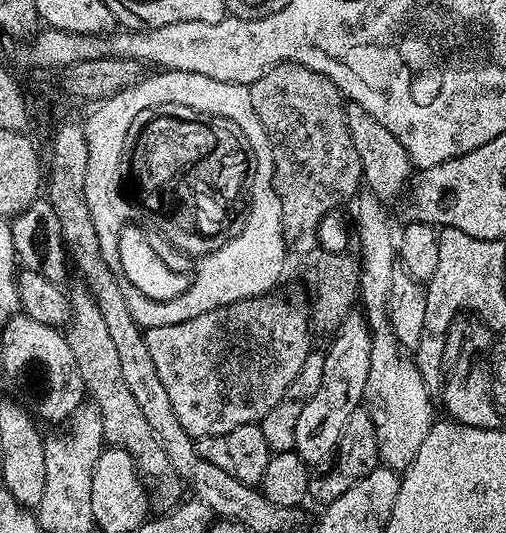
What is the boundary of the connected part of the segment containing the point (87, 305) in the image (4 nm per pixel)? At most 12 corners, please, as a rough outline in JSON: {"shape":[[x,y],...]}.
{"shape":[[68,295],[71,352],[105,444],[134,461],[157,512],[182,484],[122,368],[95,297]]}

